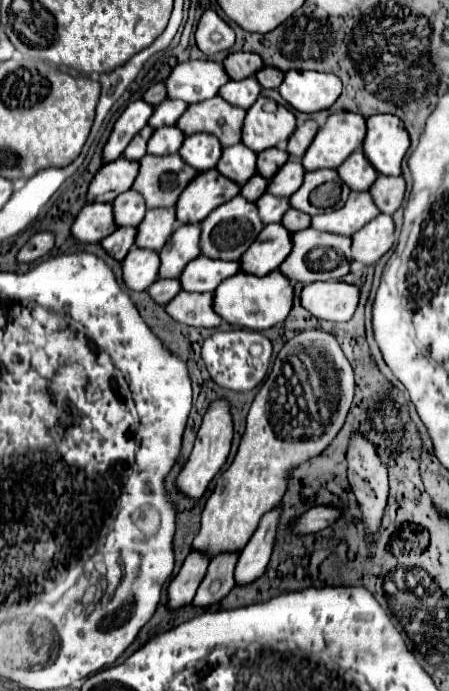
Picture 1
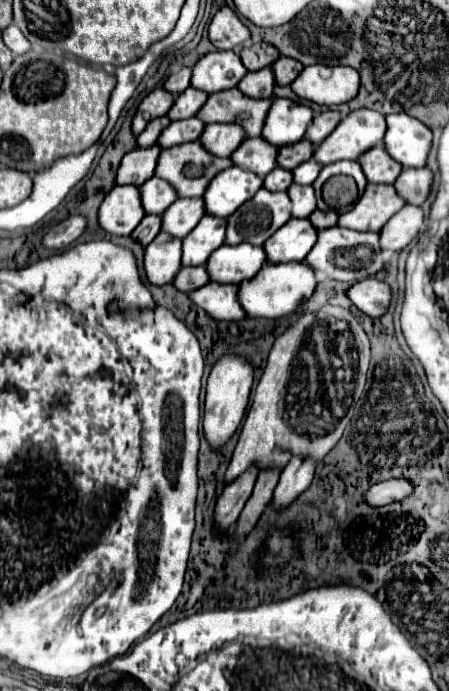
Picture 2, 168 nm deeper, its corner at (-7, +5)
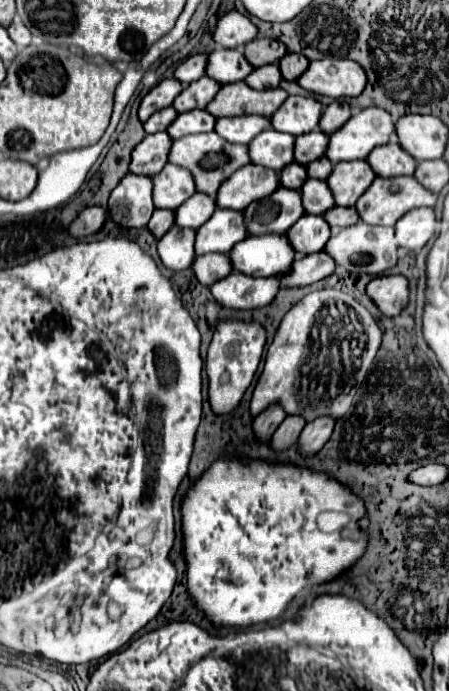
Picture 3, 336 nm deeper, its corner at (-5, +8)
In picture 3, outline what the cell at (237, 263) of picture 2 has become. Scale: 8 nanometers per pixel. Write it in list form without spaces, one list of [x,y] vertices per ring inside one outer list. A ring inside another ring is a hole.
[[[263,234],[249,236],[239,242],[229,256],[233,256],[235,270],[247,272],[247,276],[283,276],[291,270],[297,252],[293,250],[287,234]]]

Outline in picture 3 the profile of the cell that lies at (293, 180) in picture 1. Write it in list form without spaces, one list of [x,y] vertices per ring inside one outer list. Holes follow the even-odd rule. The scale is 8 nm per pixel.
[[[321,158],[321,160],[313,160],[313,164],[307,166],[307,174],[309,178],[321,178],[325,180],[333,170],[333,162],[329,158]]]

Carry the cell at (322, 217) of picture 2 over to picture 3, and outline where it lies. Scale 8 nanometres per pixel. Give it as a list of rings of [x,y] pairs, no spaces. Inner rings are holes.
[[[355,206],[351,208],[333,208],[325,214],[325,220],[329,220],[329,226],[337,226],[337,228],[347,228],[347,226],[353,226],[359,222],[359,214],[355,210]]]

